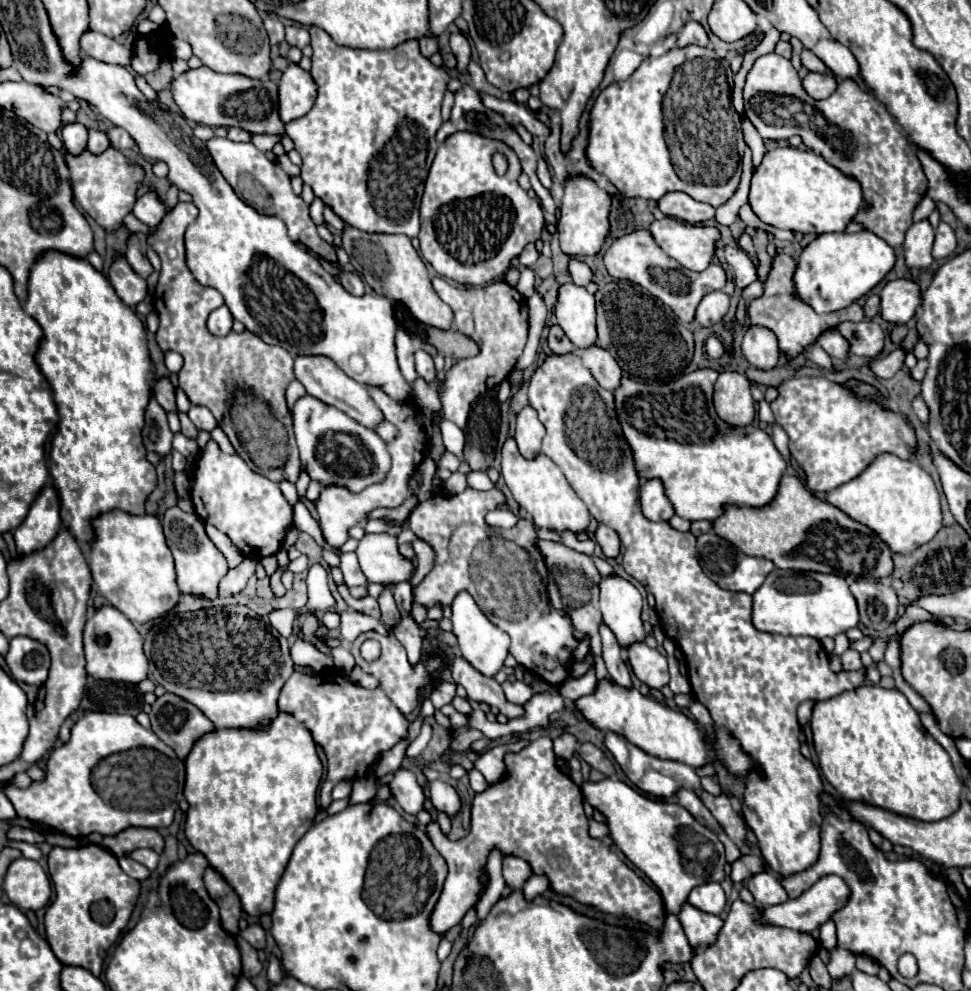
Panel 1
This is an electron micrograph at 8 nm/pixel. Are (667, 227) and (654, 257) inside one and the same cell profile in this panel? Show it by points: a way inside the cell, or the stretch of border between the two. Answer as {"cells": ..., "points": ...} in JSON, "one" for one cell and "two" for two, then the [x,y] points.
{"cells":"two","points":[[649,229],[656,242],[660,245],[660,248],[663,248],[663,251],[669,257],[677,260],[688,270],[694,272],[704,271],[716,260]]}

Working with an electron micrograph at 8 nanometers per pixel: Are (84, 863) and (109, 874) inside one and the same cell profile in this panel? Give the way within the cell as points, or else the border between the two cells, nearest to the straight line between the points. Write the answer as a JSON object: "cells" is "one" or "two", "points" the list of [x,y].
{"cells":"one","points":[[97,869]]}

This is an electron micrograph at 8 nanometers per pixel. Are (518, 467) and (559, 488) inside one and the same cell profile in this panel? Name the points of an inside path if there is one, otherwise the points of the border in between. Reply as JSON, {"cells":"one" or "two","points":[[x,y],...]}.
{"cells":"one","points":[[538,477]]}

